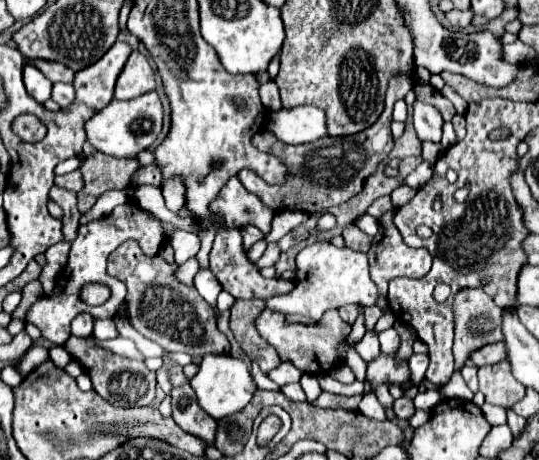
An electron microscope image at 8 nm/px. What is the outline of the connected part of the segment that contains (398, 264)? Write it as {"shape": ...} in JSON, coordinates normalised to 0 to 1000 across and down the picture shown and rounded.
{"shape":[[[718,459],[714,467],[703,472],[703,511],[696,511],[688,541],[681,546],[685,559],[685,585],[688,585],[688,607],[699,615],[703,633],[711,637],[707,659],[699,659],[707,672],[718,663],[718,615],[733,602],[785,602],[800,585],[800,554],[788,541],[759,541],[737,493],[729,489],[729,459]]]}

